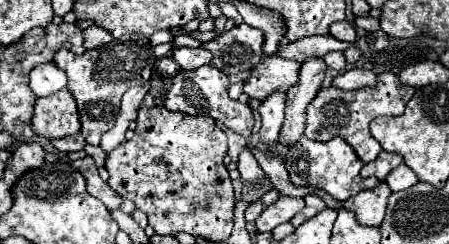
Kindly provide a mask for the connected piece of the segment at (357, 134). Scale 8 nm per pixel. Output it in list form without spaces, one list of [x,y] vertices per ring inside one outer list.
[[[383,72],[377,76],[375,86],[367,86],[363,90],[343,92],[341,88],[323,88],[317,92],[315,100],[307,106],[307,122],[305,136],[311,140],[327,142],[335,136],[341,136],[361,158],[361,162],[371,162],[381,152],[379,142],[369,132],[369,122],[377,116],[399,116],[405,110],[405,104],[411,100],[413,88],[399,82],[393,72]]]

